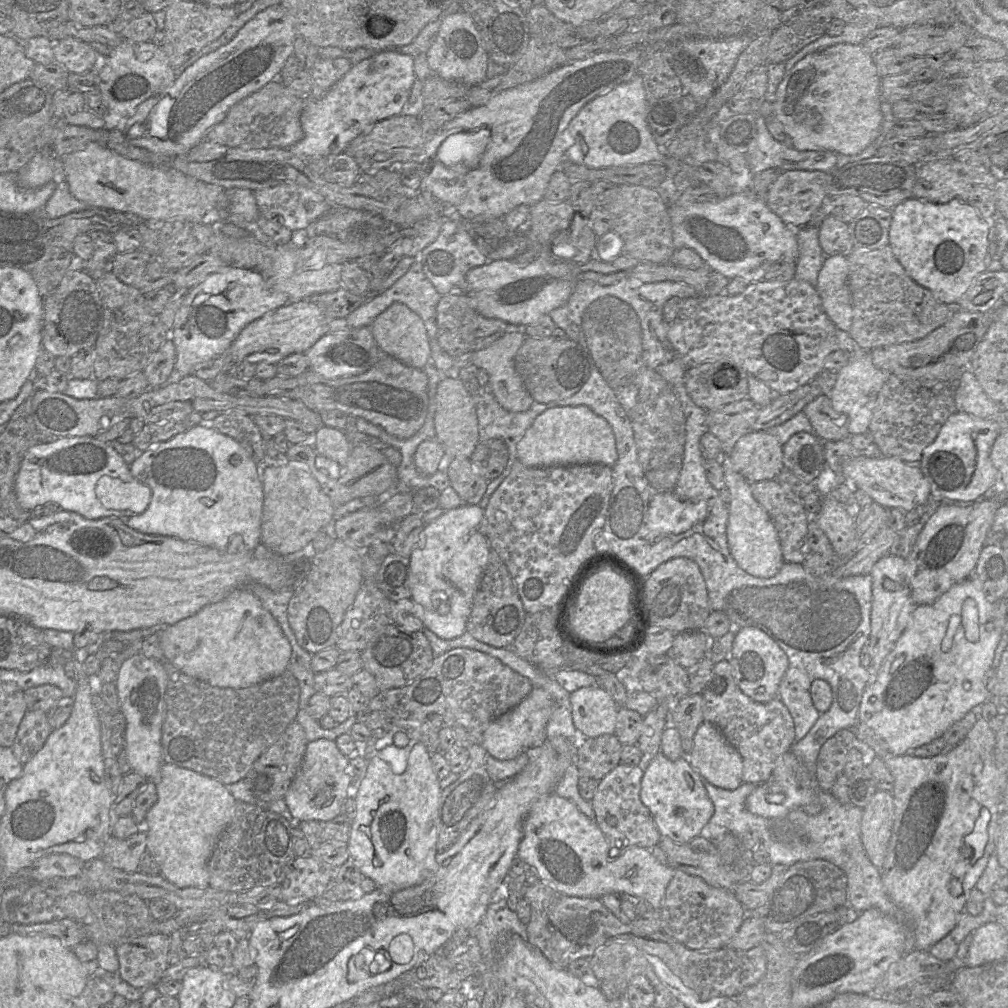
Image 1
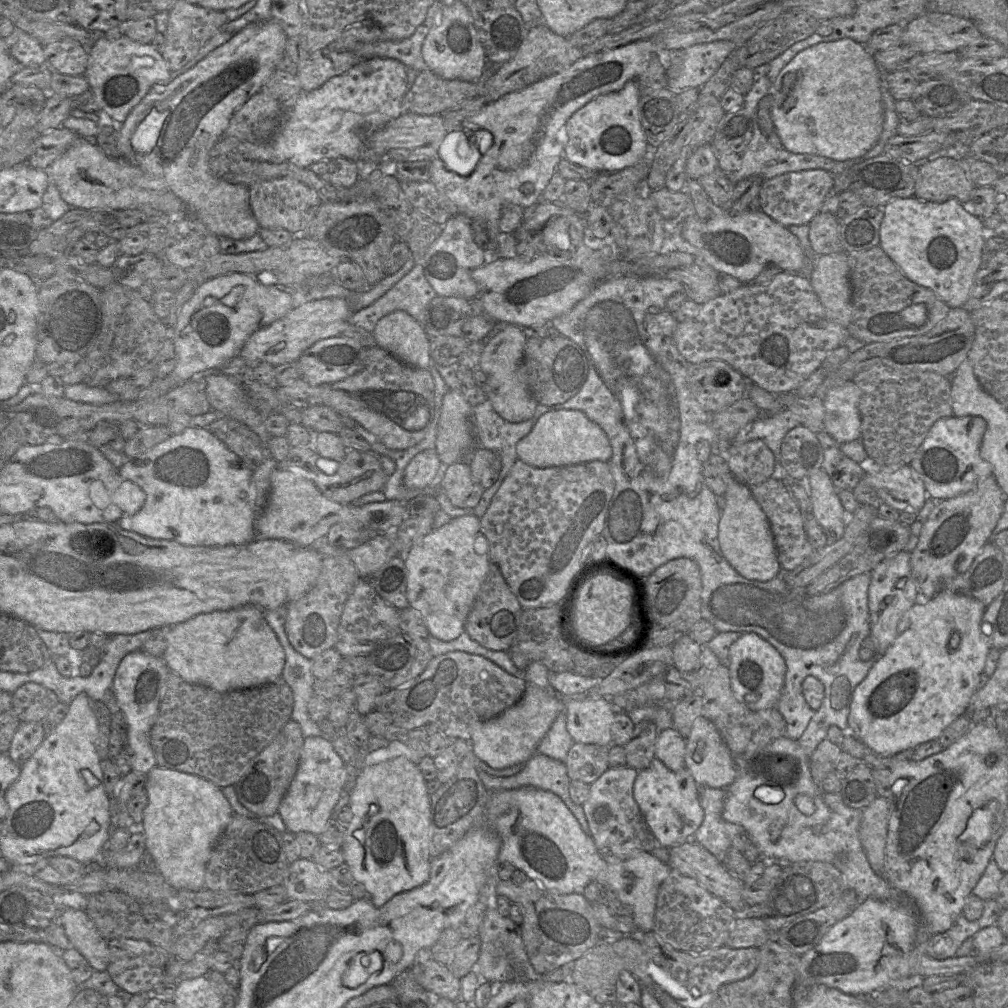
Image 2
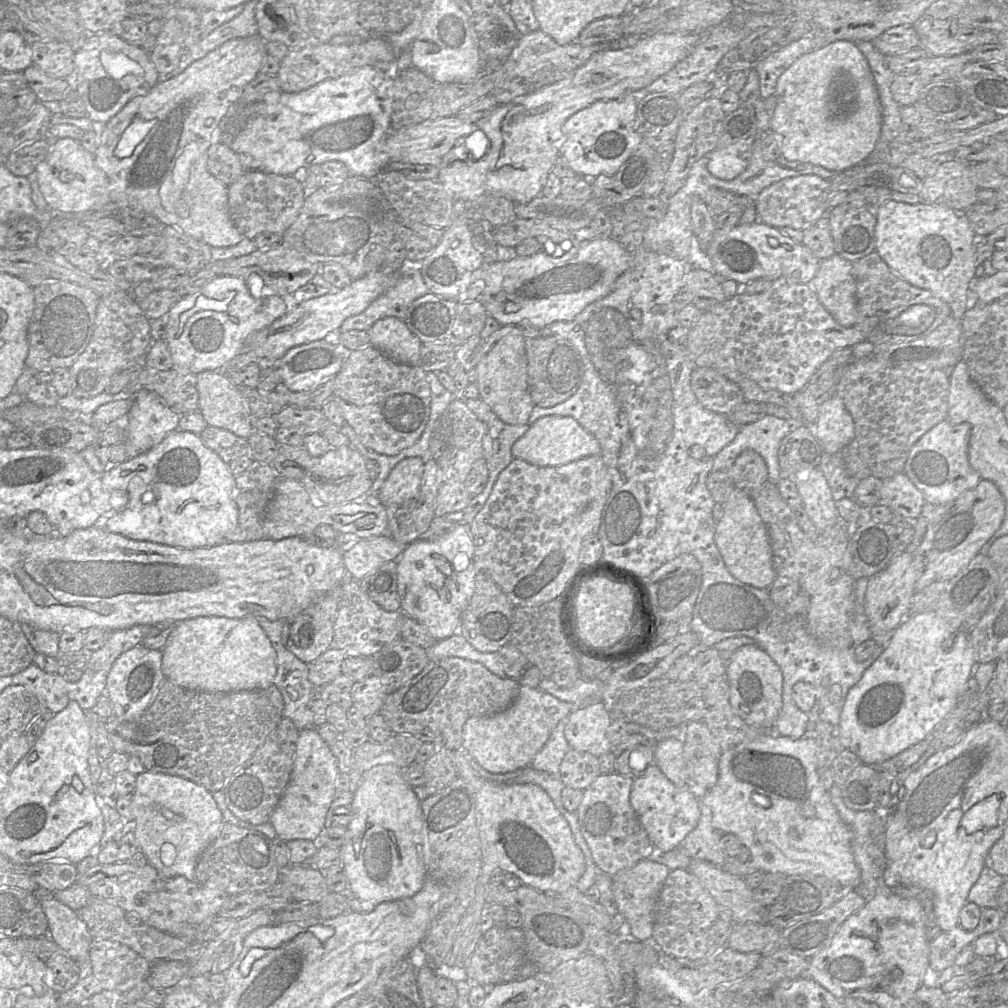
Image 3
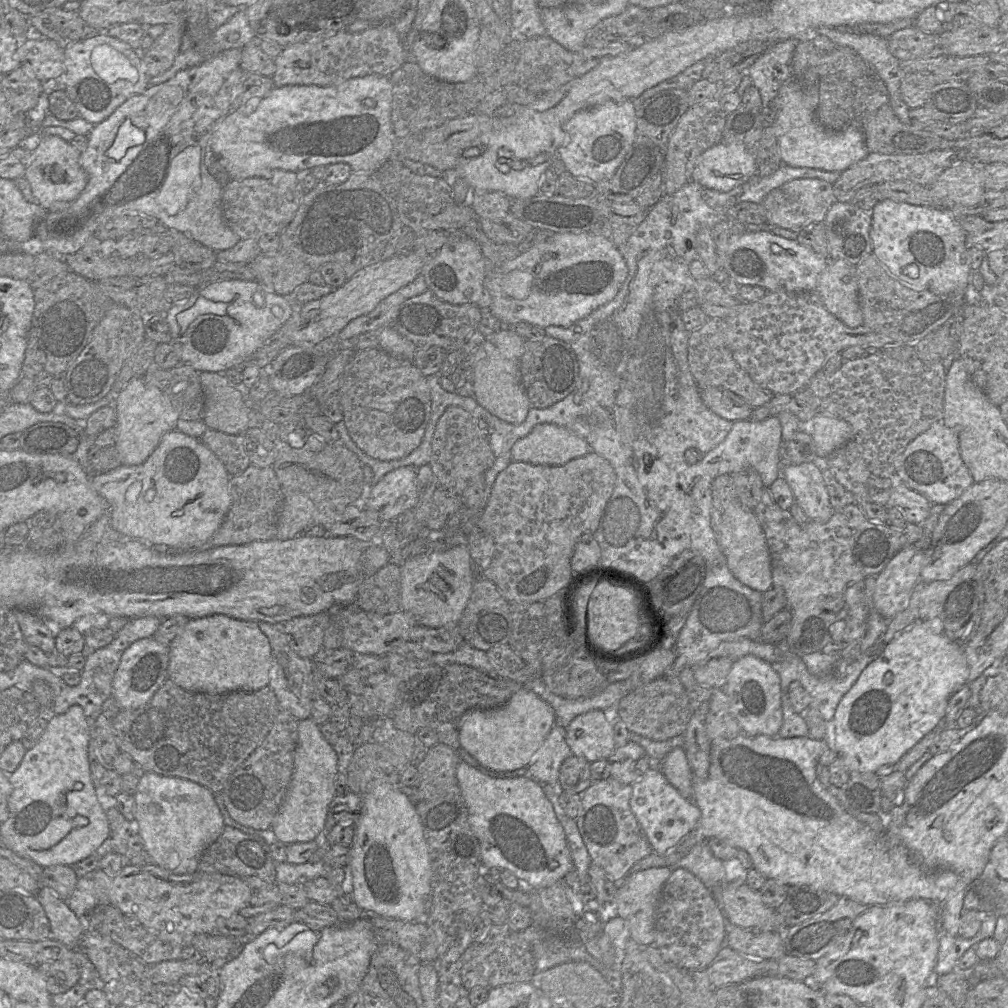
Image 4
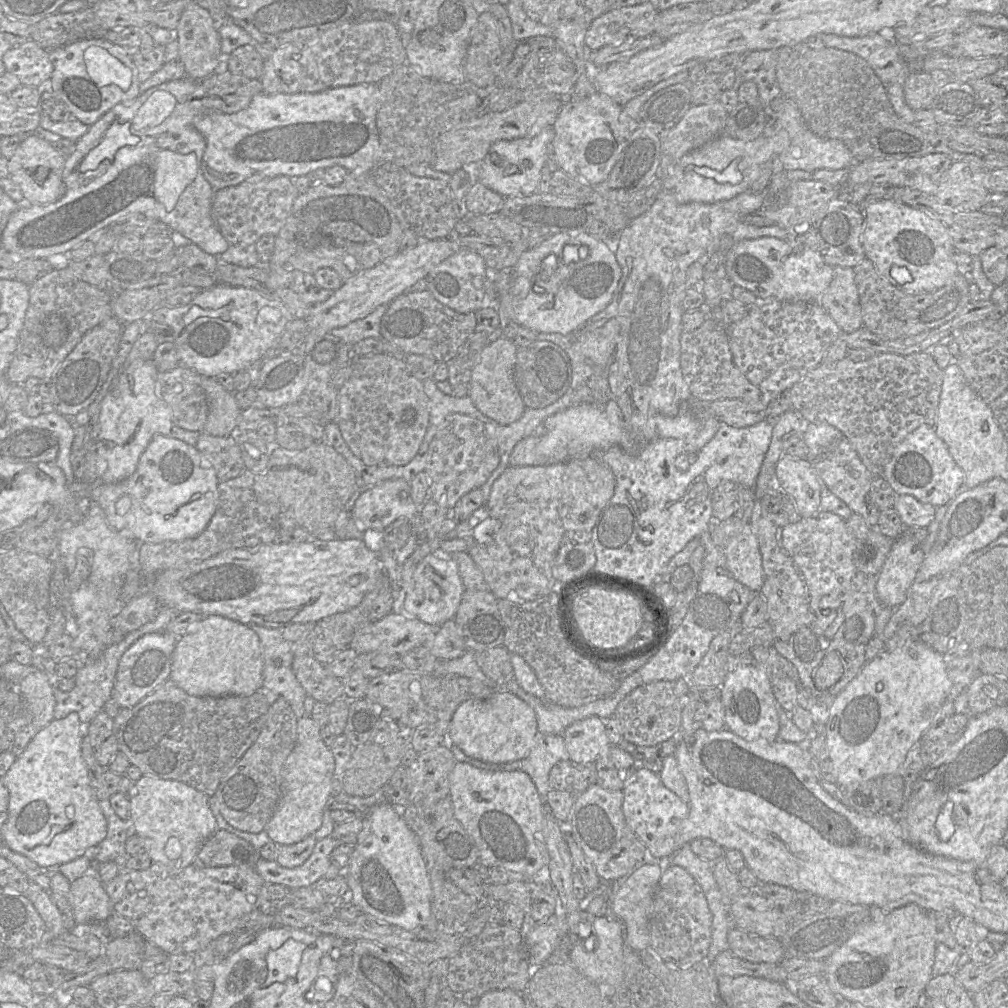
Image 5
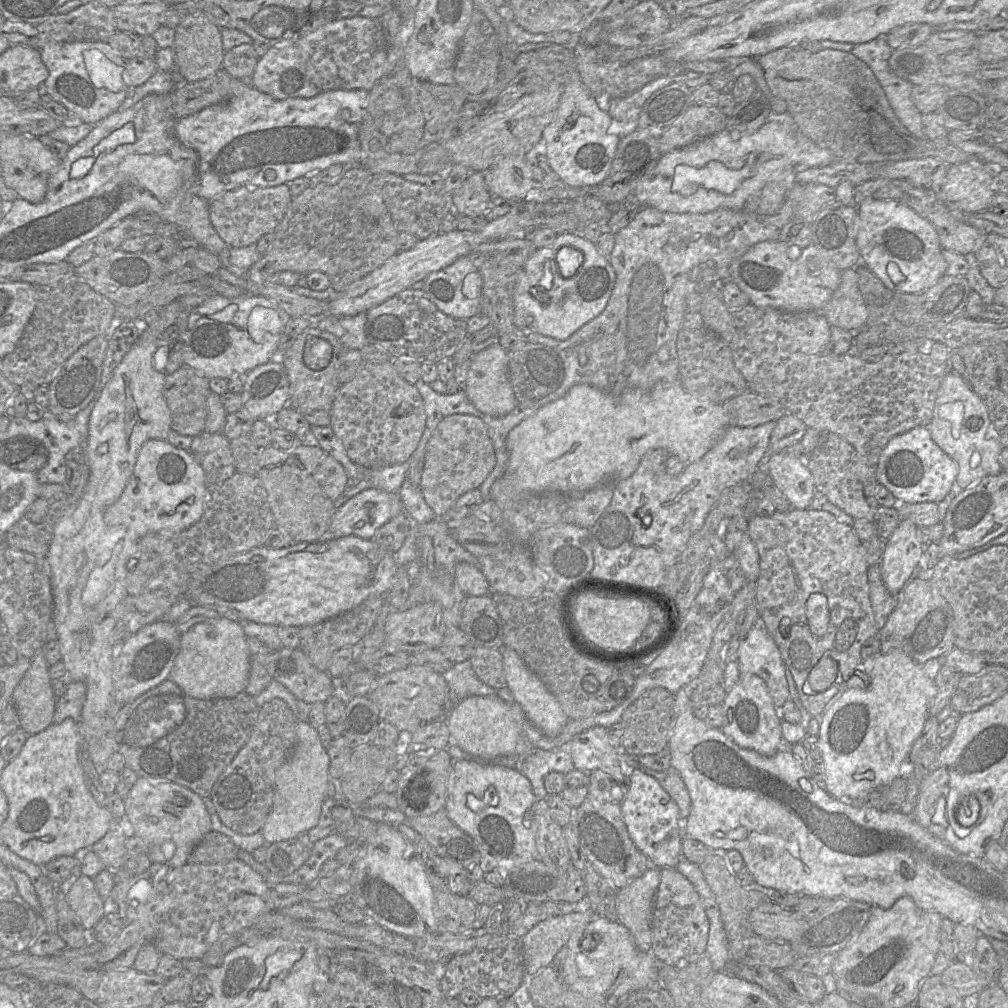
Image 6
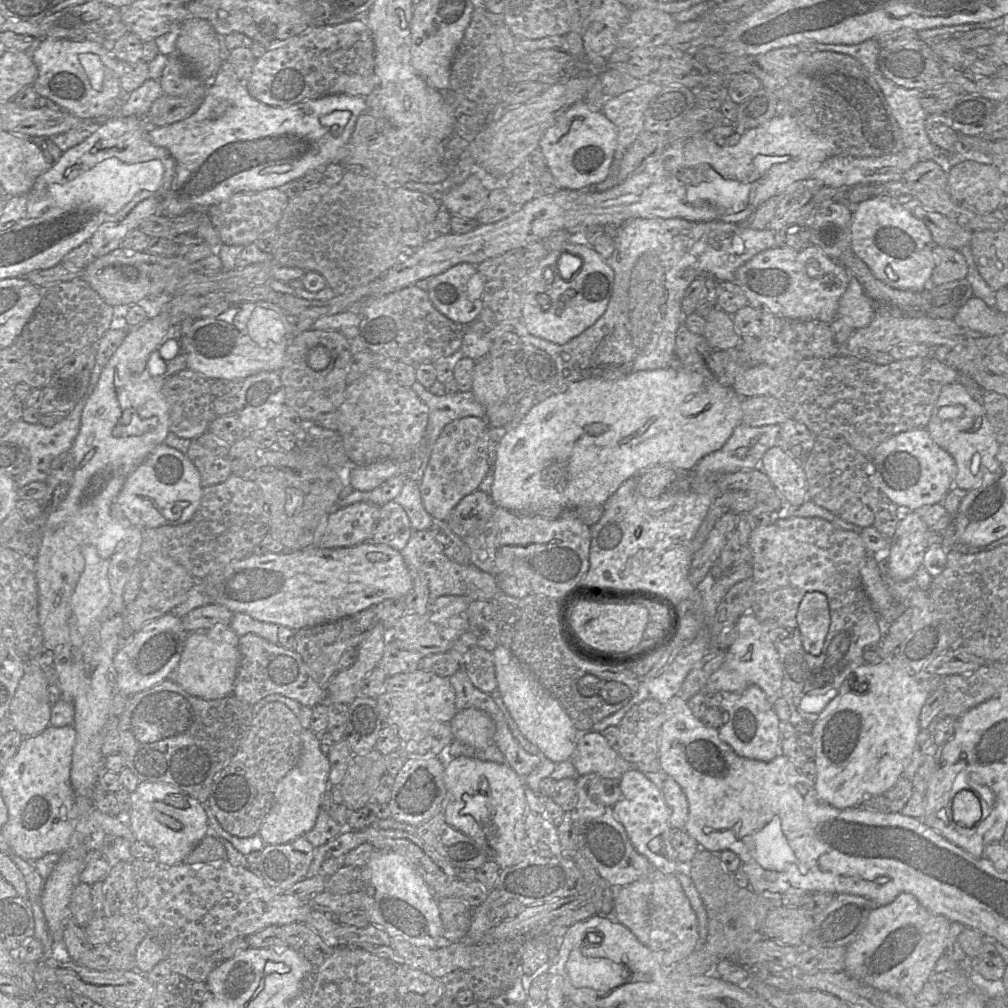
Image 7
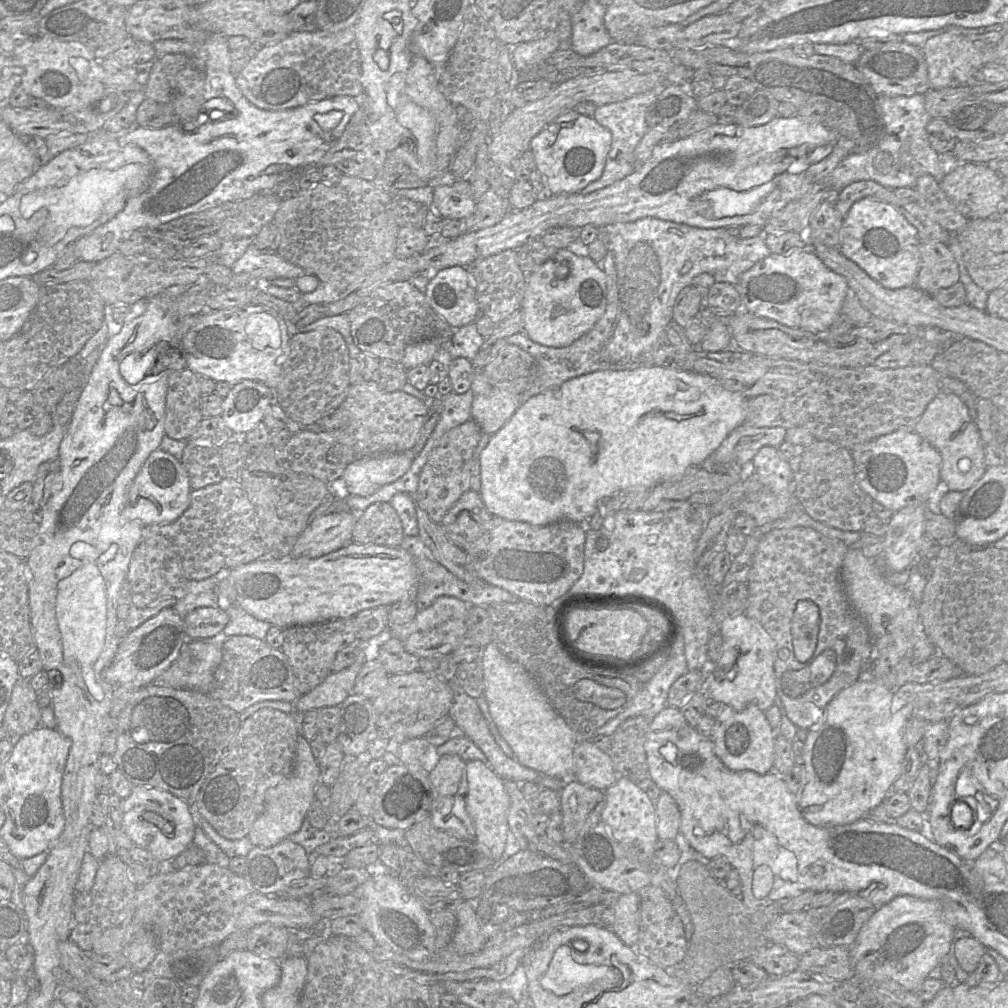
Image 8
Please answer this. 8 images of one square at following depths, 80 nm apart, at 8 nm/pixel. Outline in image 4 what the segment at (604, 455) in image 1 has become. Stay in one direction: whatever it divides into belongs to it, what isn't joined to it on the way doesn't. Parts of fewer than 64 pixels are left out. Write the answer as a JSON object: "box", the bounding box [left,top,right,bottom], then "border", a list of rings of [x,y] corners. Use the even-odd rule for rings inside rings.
{"box":[512,424,591,465],"border":[[[538,424],[512,447],[512,461],[563,465],[591,452],[588,442],[564,427]]]}

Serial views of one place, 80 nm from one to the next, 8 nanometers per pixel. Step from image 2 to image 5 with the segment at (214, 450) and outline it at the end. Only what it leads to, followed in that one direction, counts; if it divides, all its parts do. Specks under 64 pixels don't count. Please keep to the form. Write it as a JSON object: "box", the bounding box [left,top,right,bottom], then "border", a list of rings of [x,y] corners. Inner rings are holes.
{"box":[67,434,219,542],"border":[[[155,434],[140,456],[135,472],[118,483],[73,481],[67,490],[74,499],[89,498],[104,511],[110,527],[128,530],[139,542],[182,541],[201,534],[218,503],[219,480],[210,463],[194,446]]]}

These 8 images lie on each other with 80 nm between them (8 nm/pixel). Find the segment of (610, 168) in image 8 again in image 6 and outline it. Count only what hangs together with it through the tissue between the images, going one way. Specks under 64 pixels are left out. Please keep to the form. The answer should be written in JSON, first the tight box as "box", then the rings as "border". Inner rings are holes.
{"box":[607,76,668,137],"border":[[[661,76],[628,95],[612,97],[607,111],[612,118],[612,129],[621,137],[636,130],[644,103],[653,93],[666,86],[668,77]]]}

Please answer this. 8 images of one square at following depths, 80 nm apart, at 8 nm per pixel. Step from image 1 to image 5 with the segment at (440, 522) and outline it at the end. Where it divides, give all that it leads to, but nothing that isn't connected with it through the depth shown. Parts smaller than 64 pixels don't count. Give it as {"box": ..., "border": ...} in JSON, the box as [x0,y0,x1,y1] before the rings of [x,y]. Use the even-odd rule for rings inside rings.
{"box":[403,553,465,626],"border":[[[430,553],[417,564],[413,572],[403,611],[427,624],[442,626],[454,619],[465,590],[456,561],[448,555],[436,556]]]}

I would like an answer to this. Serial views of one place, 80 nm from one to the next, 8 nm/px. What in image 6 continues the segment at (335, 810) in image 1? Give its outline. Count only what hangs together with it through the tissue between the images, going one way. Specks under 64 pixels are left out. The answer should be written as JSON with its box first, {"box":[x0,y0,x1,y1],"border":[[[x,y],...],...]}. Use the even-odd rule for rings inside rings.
{"box":[260,721,330,844],"border":[[[299,721],[297,743],[291,758],[276,772],[273,805],[260,832],[266,844],[290,840],[315,827],[327,797],[330,758],[322,746],[318,730]]]}

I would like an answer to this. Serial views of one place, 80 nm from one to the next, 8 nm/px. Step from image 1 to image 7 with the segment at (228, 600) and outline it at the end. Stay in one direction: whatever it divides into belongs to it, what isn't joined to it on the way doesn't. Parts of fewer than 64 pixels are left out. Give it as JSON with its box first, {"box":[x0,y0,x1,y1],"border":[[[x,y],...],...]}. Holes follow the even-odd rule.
{"box":[171,624,240,700],"border":[[[228,624],[188,633],[178,666],[171,677],[190,695],[207,700],[232,695],[240,662],[239,636]]]}

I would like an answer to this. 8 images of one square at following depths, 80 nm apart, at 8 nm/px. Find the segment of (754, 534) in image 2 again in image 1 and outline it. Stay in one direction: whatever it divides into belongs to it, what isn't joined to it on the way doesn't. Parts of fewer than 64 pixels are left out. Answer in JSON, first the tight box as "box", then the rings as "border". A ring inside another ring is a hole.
{"box":[720,455,784,578],"border":[[[729,455],[723,456],[720,463],[726,487],[730,493],[729,519],[726,530],[730,553],[738,566],[748,574],[770,578],[779,572],[784,563],[775,525],[767,511],[754,498],[750,482],[735,470]]]}

